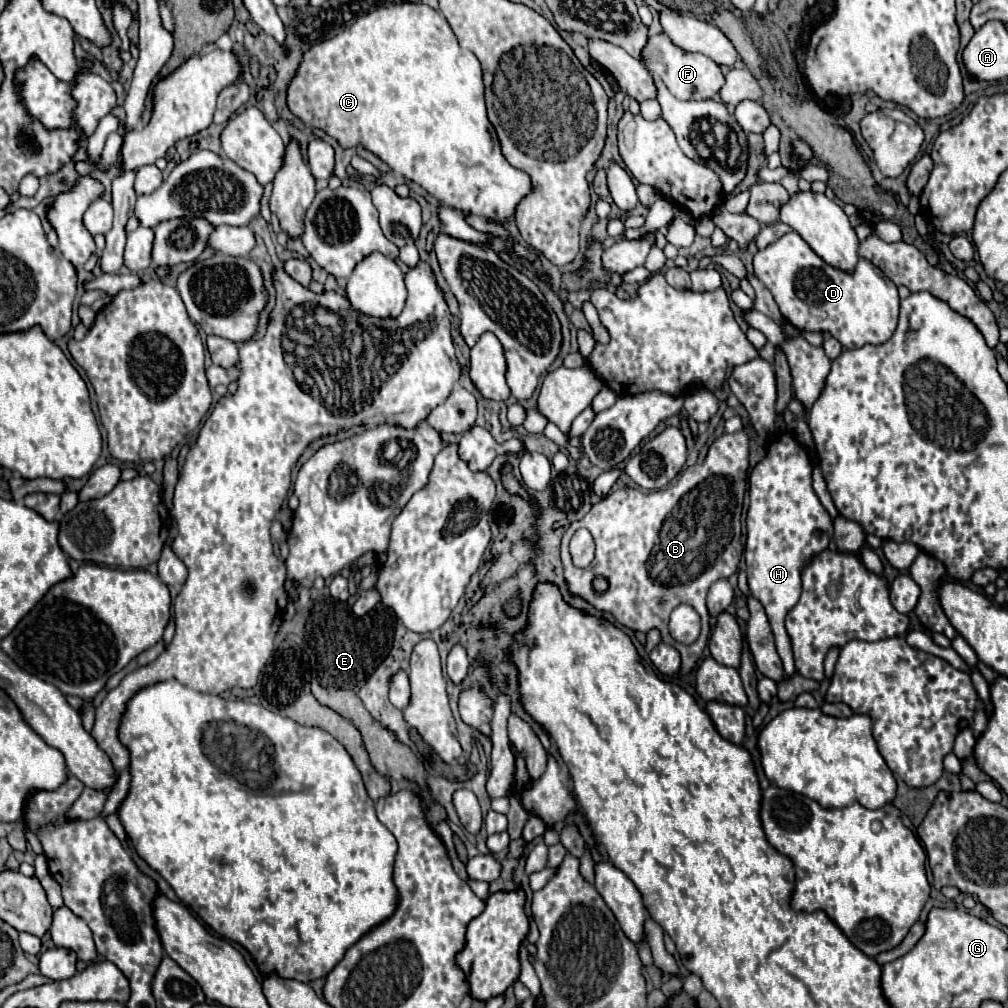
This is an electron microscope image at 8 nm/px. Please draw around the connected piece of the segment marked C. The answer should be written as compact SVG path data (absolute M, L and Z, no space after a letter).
M406 2L406 4L394 4L390 8L376 8L374 12L358 18L350 28L345 28L342 34L338 34L336 38L324 40L324 42L312 46L310 50L306 50L302 54L302 62L300 62L296 74L292 76L292 80L286 88L286 104L288 104L290 112L296 118L300 118L304 124L310 124L312 128L318 128L318 130L324 130L328 136L336 138L342 148L362 146L362 148L370 150L382 162L386 162L394 172L402 174L406 180L412 180L412 182L420 184L424 190L428 190L444 206L450 206L450 208L456 208L456 210L468 208L476 216L484 216L484 218L496 220L496 222L506 222L506 220L514 218L514 208L516 208L518 200L522 200L522 196L526 196L526 192L530 192L530 178L522 170L518 170L518 168L514 168L506 162L506 158L502 156L502 152L498 148L494 128L486 118L482 70L480 70L478 58L470 50L466 50L458 44L458 40L456 40L452 28L448 26L446 18L426 4Z

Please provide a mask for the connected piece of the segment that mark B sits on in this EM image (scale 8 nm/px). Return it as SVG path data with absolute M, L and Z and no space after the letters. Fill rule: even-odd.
M748 426L734 434L722 434L710 446L708 458L702 464L690 466L680 476L678 484L654 492L622 488L606 494L606 498L594 504L582 520L570 524L562 538L562 564L570 592L584 596L602 612L612 612L616 620L630 630L648 632L658 628L662 632L662 642L674 646L682 654L684 674L698 664L710 636L706 608L708 586L714 580L730 578L740 564L740 500L744 500L750 468L750 432L752 428ZM578 528L588 528L596 542L596 556L588 568L576 568L568 550L568 542ZM596 576L606 578L608 588L604 592L596 592L592 586ZM680 604L690 604L698 616L702 616L702 634L698 642L690 646L676 642L668 632L668 616Z

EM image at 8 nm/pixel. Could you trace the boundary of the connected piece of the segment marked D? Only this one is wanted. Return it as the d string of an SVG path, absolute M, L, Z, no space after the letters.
M794 230L784 234L778 242L770 244L768 248L760 250L754 256L754 274L756 278L772 292L782 316L794 324L798 330L810 332L828 332L832 334L844 348L860 348L864 344L882 344L886 342L894 330L898 320L898 290L896 284L886 280L870 260L860 258L852 272L834 268L826 264Z

